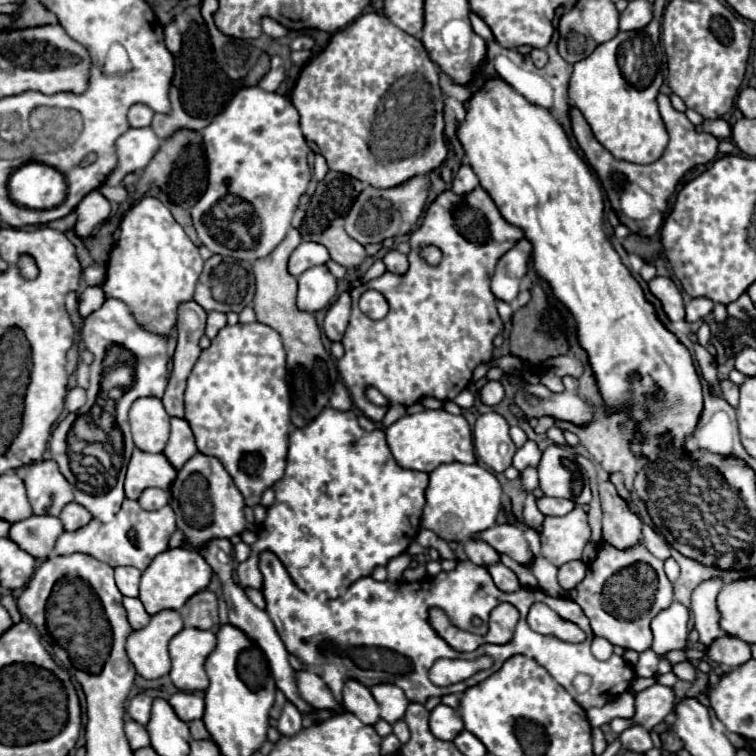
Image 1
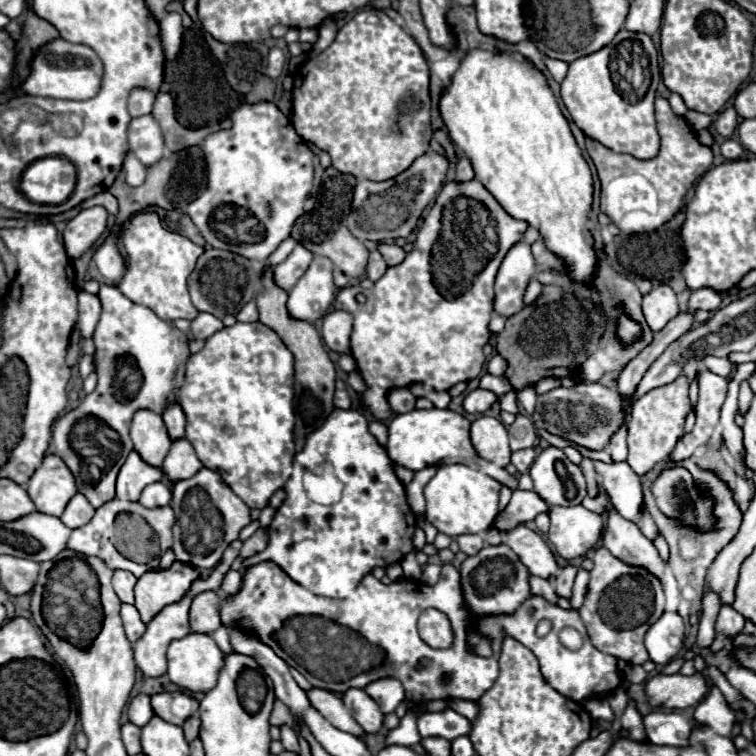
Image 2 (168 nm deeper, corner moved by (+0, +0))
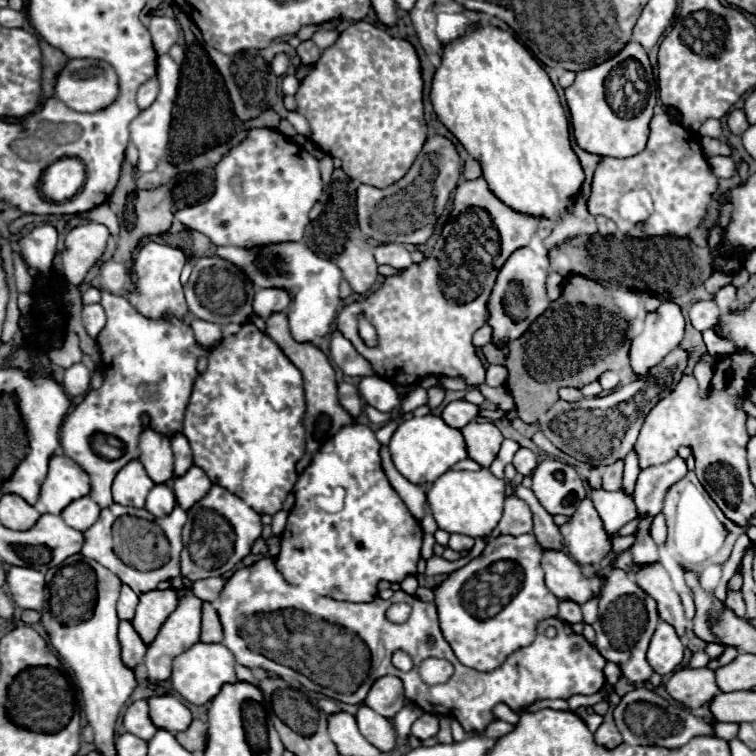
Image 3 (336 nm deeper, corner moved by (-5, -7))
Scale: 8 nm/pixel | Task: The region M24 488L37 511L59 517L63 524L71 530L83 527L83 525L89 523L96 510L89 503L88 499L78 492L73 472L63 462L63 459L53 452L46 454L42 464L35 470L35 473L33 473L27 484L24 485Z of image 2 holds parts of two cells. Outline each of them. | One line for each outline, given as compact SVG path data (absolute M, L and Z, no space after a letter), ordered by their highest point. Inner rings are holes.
M53 452L46 454L42 464L35 470L35 473L33 473L27 484L24 485L24 488L37 511L59 518L63 514L67 503L78 493L73 472L63 462L63 459Z
M78 492L69 503L67 503L60 519L66 527L74 530L77 529L77 527L83 527L83 525L89 523L93 518L95 510L96 508L92 507L88 499L86 499L82 493Z

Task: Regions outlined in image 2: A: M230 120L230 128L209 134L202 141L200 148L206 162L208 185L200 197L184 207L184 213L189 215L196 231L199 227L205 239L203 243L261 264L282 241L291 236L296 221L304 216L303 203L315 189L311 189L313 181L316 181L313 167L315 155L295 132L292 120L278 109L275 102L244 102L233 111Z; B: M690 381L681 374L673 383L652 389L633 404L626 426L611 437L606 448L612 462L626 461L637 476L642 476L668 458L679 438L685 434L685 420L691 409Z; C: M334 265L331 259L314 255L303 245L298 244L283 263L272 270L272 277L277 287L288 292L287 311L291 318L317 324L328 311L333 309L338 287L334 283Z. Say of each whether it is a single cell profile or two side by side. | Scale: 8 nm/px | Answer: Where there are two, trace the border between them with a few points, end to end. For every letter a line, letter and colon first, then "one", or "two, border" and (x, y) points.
A: one
B: two, border (626, 426), (626, 443), (626, 460)
C: two, border (314, 256), (304, 272), (287, 291)

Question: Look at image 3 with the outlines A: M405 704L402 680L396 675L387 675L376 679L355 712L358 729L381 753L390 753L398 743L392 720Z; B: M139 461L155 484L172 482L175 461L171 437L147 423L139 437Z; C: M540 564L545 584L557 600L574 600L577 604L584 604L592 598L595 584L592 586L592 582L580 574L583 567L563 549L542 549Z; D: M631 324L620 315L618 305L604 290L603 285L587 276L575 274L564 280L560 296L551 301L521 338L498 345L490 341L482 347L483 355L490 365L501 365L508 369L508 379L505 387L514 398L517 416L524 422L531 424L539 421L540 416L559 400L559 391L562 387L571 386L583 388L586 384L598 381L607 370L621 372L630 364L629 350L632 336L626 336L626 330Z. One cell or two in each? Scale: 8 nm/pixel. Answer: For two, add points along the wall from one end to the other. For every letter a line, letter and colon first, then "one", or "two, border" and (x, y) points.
A: two, border (363, 704), (365, 703), (391, 720)
B: one
C: one
D: one

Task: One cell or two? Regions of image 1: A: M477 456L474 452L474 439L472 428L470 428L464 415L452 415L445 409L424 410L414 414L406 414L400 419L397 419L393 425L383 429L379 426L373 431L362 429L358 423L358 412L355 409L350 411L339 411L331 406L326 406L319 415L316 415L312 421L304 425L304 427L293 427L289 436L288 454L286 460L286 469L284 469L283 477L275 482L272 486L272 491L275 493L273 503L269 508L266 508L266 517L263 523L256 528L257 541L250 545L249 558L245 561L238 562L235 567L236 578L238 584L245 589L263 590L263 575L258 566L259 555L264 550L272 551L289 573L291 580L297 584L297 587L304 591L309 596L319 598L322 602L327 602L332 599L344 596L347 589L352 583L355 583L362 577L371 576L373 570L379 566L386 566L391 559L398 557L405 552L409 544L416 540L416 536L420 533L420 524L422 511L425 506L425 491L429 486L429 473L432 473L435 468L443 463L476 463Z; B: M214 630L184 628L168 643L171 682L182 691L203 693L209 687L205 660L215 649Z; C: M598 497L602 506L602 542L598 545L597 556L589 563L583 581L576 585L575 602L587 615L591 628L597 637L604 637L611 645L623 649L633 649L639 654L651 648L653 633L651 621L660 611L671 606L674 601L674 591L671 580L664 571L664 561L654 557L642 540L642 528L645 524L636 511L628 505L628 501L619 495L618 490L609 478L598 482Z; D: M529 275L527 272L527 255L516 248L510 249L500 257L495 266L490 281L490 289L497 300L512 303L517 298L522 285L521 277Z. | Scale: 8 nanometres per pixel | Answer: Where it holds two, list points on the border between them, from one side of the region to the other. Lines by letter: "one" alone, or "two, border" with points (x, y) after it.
A: two, border (384, 429), (385, 440), (392, 457), (405, 468), (428, 474)
B: one
C: two, border (641, 540), (639, 539), (624, 548), (618, 548), (609, 542), (602, 542)
D: one

